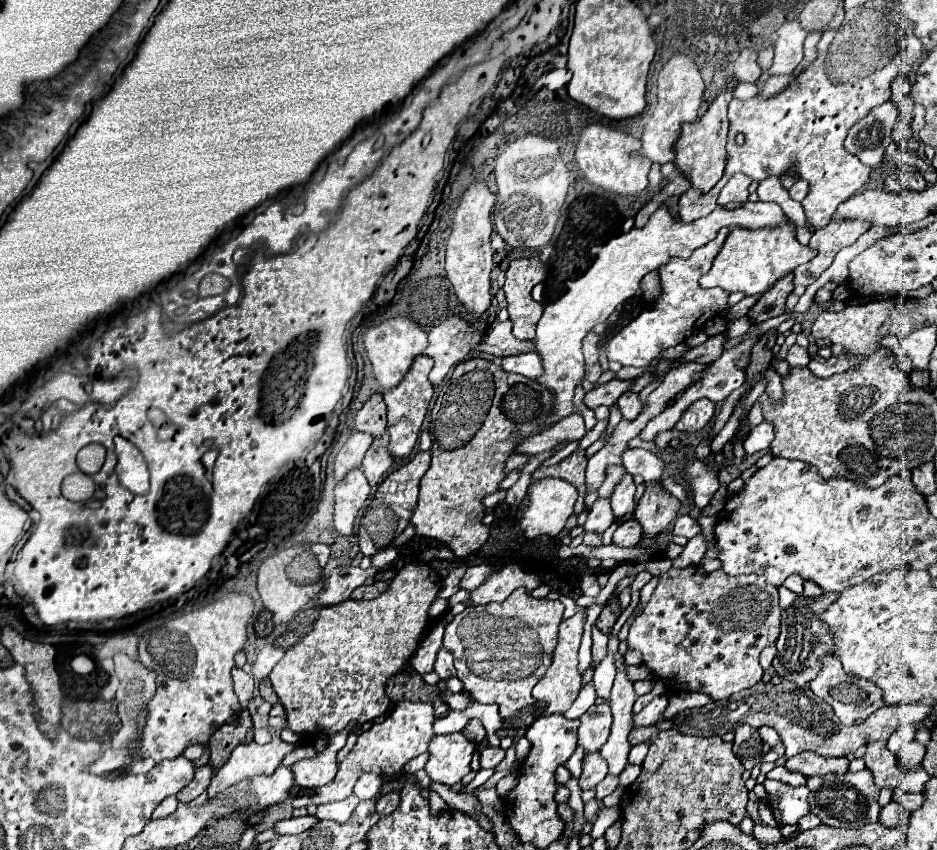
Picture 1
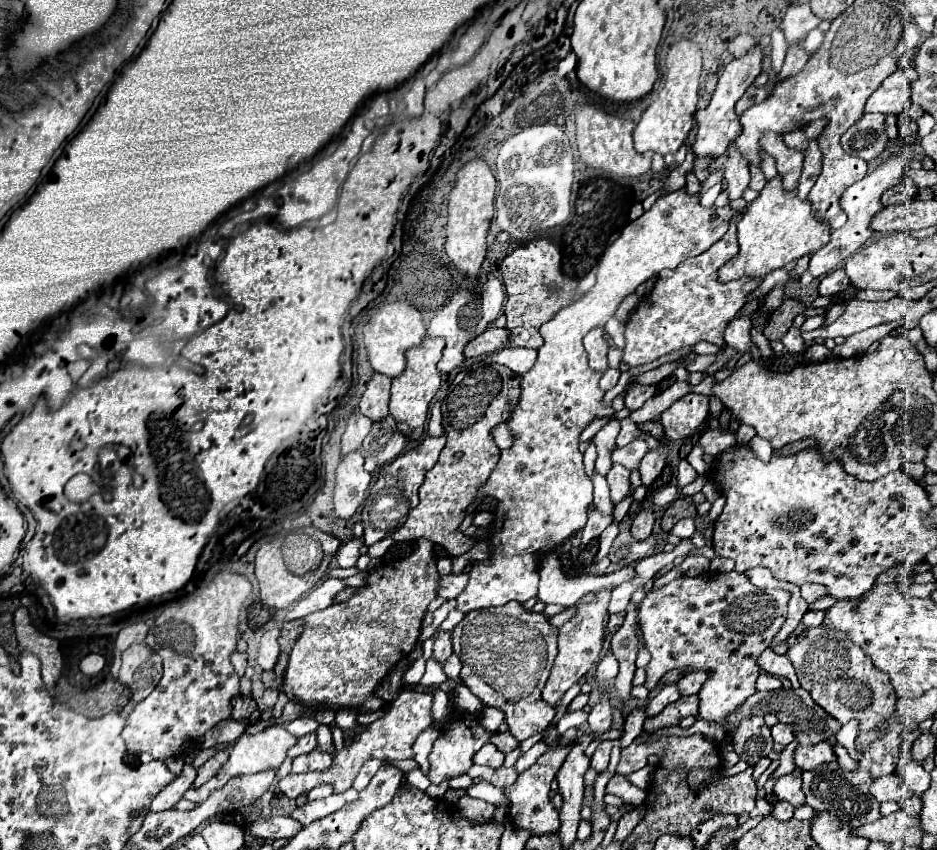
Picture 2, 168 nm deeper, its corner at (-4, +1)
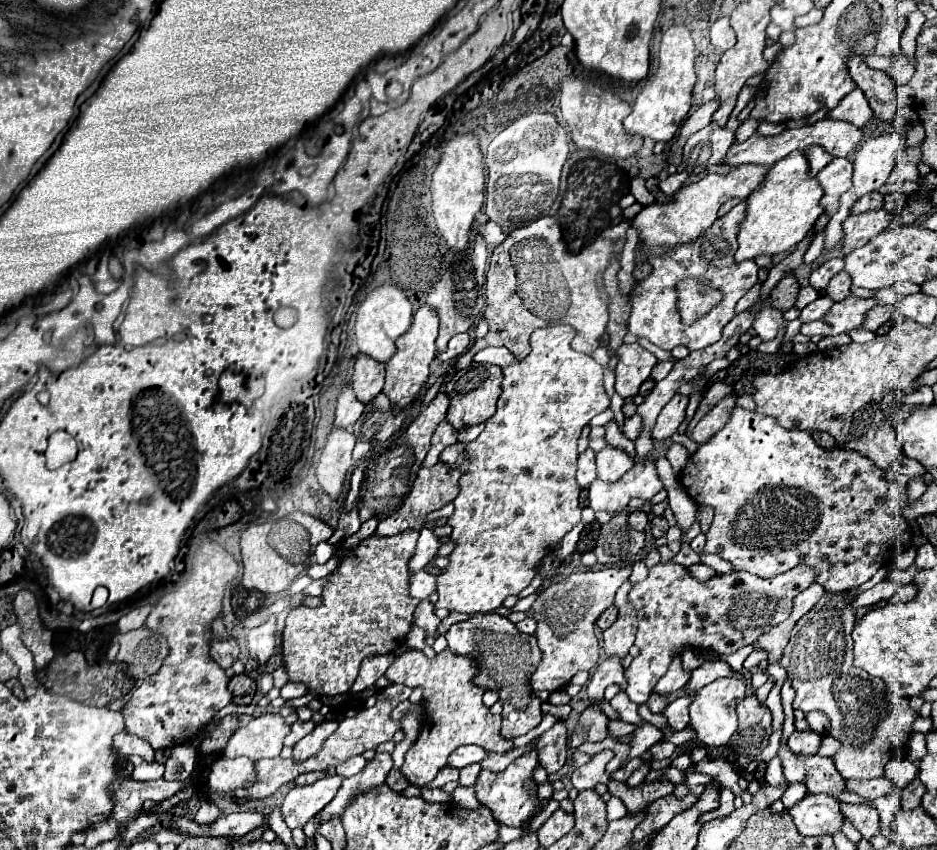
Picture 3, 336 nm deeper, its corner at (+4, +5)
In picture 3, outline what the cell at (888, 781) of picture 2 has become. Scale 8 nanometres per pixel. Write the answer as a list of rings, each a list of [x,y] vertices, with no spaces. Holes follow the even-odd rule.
[[[875,777],[869,781],[847,781],[847,791],[853,791],[867,801],[883,797],[893,789],[895,789],[895,783],[889,777]]]

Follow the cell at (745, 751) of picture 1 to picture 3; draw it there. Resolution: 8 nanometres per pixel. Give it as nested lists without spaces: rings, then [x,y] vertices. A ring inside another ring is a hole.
[[[749,695],[737,705],[739,727],[729,739],[729,747],[735,755],[757,757],[769,741],[771,735],[771,713],[767,707],[761,707],[755,695]]]

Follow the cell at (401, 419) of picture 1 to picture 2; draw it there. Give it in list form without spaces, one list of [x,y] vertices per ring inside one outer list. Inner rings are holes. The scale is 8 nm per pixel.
[[[425,335],[425,339],[421,341],[421,345],[407,349],[405,357],[407,357],[407,365],[405,371],[401,373],[401,377],[397,375],[393,379],[391,385],[391,405],[389,411],[397,421],[397,429],[411,437],[411,439],[419,439],[425,431],[425,419],[427,419],[427,409],[431,399],[435,397],[435,393],[439,391],[441,379],[439,379],[439,371],[437,371],[437,363],[441,359],[441,351],[445,347],[443,339],[433,339],[429,335]]]

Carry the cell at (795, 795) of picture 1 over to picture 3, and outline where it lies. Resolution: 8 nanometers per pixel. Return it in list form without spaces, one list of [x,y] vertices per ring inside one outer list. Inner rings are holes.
[[[775,757],[775,759],[767,765],[765,781],[767,781],[771,787],[783,787],[783,785],[787,785],[785,775],[783,775],[783,767],[781,767],[781,759],[779,759],[779,757]]]

